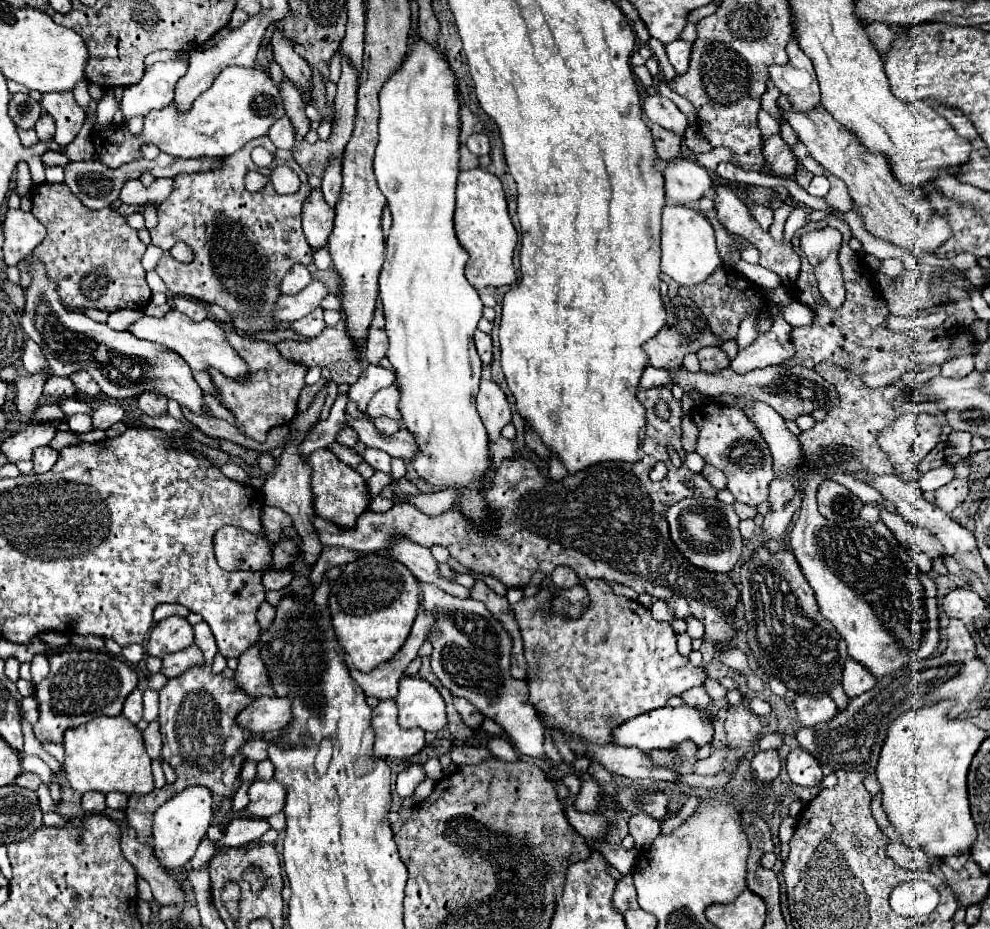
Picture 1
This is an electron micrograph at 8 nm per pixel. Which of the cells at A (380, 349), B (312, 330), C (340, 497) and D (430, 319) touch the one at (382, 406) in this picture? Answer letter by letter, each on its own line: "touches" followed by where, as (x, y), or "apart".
A: apart
B: apart
C: apart
D: touches (399, 401)

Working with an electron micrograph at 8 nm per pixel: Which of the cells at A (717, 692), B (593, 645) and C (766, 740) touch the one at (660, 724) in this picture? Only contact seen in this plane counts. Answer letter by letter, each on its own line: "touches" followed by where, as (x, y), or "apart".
A: apart
B: touches (632, 718)
C: apart

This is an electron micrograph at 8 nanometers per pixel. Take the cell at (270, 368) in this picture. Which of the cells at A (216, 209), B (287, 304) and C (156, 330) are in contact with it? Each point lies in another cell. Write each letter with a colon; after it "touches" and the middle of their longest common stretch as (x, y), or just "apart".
A: touches (232, 328)
B: apart
C: touches (241, 358)

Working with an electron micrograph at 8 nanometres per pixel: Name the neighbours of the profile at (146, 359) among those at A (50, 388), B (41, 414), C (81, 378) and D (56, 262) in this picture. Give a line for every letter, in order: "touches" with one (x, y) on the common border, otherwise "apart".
A: touches (59, 375)
B: touches (32, 411)
C: touches (91, 378)
D: touches (56, 283)

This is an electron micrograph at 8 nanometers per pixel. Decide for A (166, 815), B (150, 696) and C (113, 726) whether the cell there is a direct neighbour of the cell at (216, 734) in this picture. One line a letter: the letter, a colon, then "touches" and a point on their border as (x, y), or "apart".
A: touches (176, 794)
B: touches (158, 704)
C: touches (141, 794)

